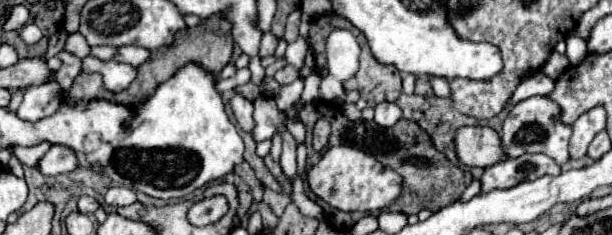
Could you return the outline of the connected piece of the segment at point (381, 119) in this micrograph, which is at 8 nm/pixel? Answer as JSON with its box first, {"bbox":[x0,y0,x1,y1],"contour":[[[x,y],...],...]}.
{"bbox":[375,103,401,127],"contour":[[[379,103],[375,107],[375,121],[381,127],[391,127],[401,119],[401,109],[395,103]]]}

